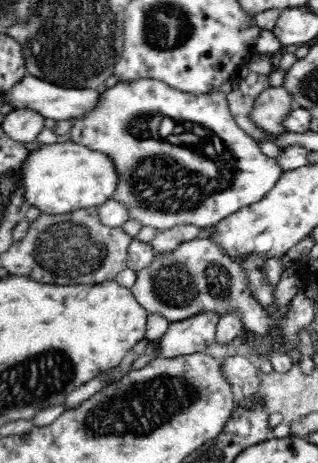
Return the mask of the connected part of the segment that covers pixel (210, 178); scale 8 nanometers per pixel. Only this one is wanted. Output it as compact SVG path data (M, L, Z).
M157 79L118 81L114 86L101 90L101 99L99 99L97 107L93 111L89 111L85 116L71 120L73 127L69 133L71 137L69 141L79 143L97 152L103 152L113 159L115 170L119 174L119 183L117 183L117 189L115 189L111 198L121 202L129 210L129 219L139 221L142 227L149 226L150 228L155 228L157 232L163 232L172 228L175 224L195 224L200 228L213 227L219 221L232 216L233 213L237 213L239 209L261 201L261 198L265 197L275 187L279 177L284 173L283 168L277 164L277 160L263 154L258 146L259 143L235 122L233 114L229 111L229 104L224 92L215 91L207 94L185 93L179 89L173 89L170 85Z

